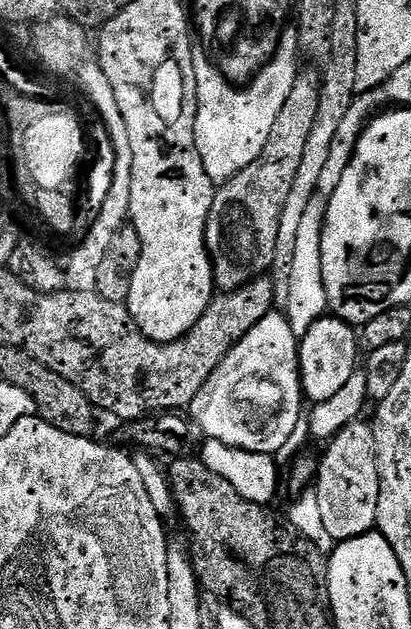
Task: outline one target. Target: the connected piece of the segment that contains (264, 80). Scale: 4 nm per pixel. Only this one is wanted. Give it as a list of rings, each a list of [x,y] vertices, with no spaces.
[[[275,55],[249,83],[233,87],[232,82],[206,56],[203,57],[195,61],[193,101],[195,97],[199,106],[193,109],[193,148],[212,183],[222,183],[249,167],[249,163],[261,155],[265,139],[269,139],[269,131],[273,131],[277,111],[281,111],[293,89],[297,70],[293,58]]]

